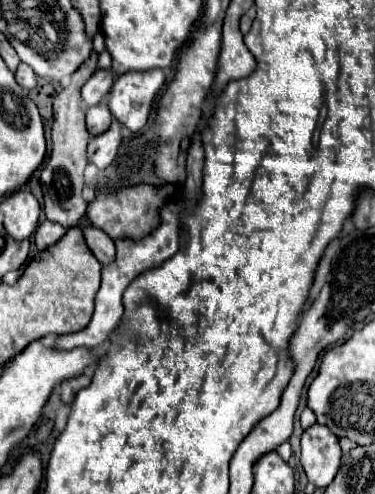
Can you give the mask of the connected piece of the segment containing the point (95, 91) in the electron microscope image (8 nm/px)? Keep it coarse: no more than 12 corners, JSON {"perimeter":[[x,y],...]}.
{"perimeter":[[97,69],[81,89],[83,107],[97,105],[115,81],[109,69]]}

